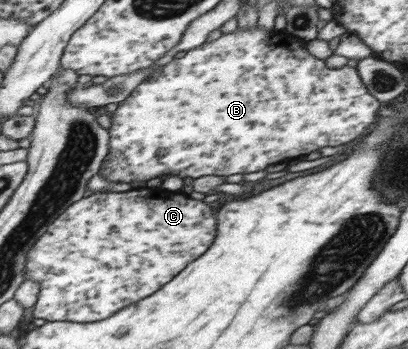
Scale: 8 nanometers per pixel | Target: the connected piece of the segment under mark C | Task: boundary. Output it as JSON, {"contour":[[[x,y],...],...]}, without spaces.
{"contour":[[[161,186],[129,192],[97,192],[81,198],[65,209],[45,234],[29,249],[24,280],[39,282],[34,318],[49,322],[97,322],[112,317],[129,304],[135,304],[179,276],[184,268],[199,258],[215,238],[213,208],[201,200],[191,200],[179,192],[167,192]]]}

